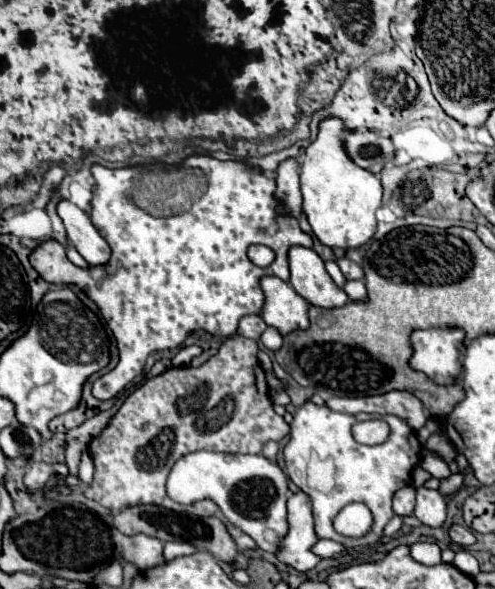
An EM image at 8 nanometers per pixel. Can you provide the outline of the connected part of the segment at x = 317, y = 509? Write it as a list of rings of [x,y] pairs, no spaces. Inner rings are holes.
[[[307,401],[294,412],[294,420],[290,424],[290,440],[284,446],[284,460],[290,480],[312,500],[318,538],[336,540],[346,548],[376,544],[382,538],[386,522],[394,516],[392,494],[398,488],[410,484],[410,472],[420,460],[422,446],[416,438],[416,432],[396,416],[382,418],[390,426],[390,436],[386,442],[378,446],[358,444],[350,432],[352,424],[372,418],[372,414],[350,416],[332,412],[328,406],[314,406]],[[350,502],[364,502],[372,510],[374,526],[372,532],[364,538],[346,538],[336,534],[336,530],[332,528],[334,516]]]

